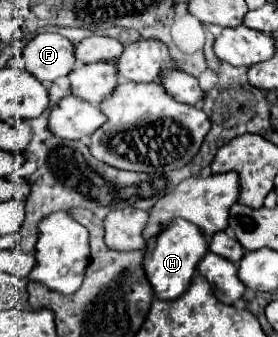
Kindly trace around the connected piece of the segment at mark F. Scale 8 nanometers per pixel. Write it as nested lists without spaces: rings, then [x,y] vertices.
[[[40,33],[24,47],[26,69],[42,83],[64,77],[74,67],[74,43],[58,33]]]

